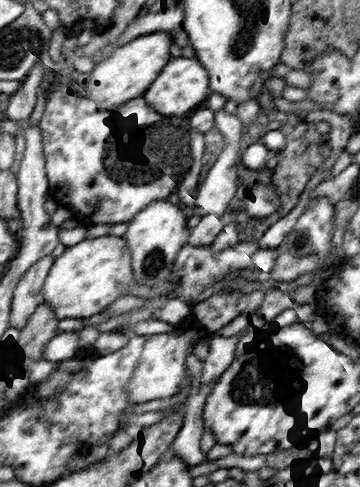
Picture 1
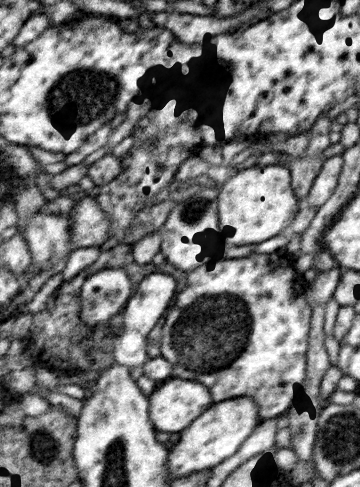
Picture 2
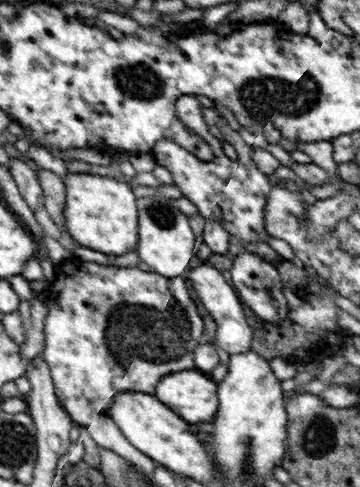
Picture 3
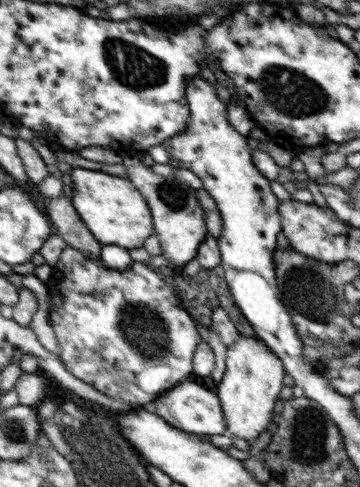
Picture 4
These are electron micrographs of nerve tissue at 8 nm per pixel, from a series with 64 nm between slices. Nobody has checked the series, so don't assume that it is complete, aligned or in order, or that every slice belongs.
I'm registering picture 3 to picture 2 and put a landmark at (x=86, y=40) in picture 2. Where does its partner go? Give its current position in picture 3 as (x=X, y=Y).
(x=269, y=49)

